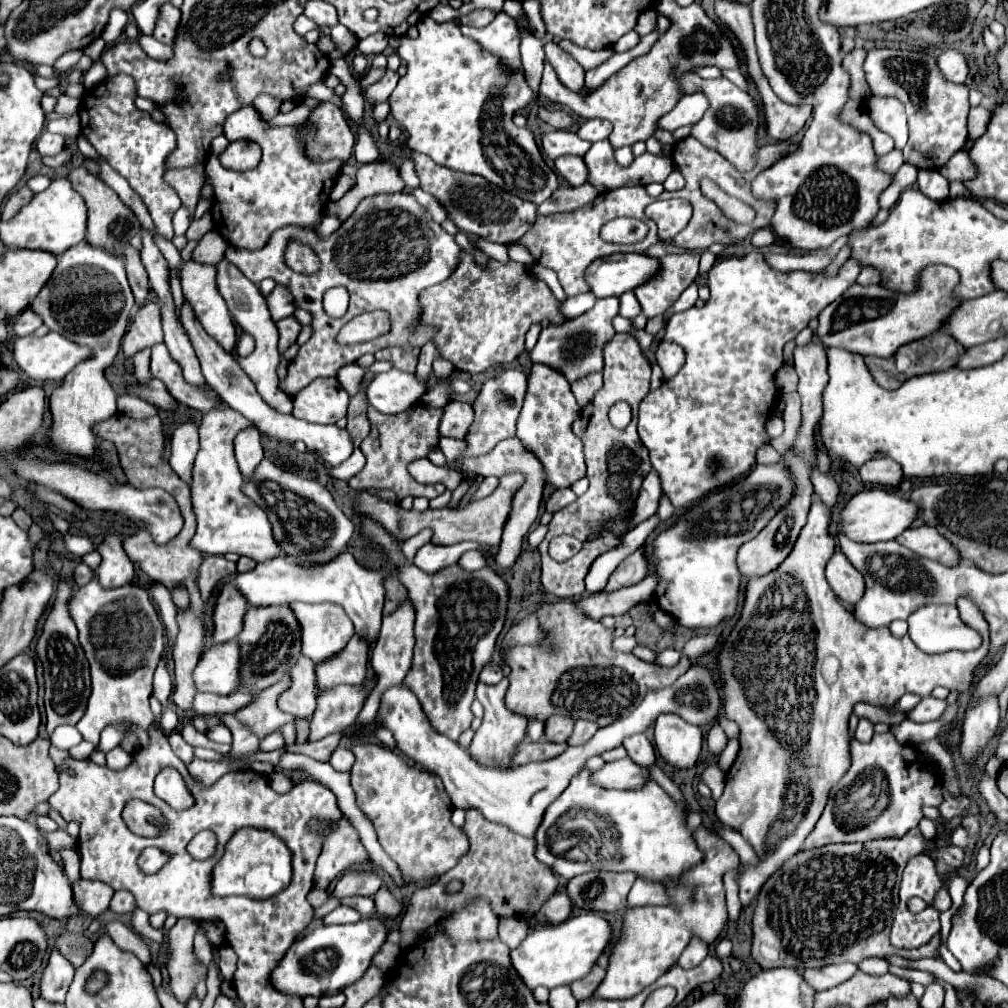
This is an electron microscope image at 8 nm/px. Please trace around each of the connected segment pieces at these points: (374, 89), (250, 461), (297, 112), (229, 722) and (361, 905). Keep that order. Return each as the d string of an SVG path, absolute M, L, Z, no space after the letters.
M386 70L384 72L384 76L378 80L378 82L374 82L374 84L370 84L368 88L366 88L366 98L368 100L372 100L374 104L380 104L380 102L386 102L388 100L388 96L392 94L392 90L396 88L396 82L398 82L398 72L392 72L392 70Z
M252 428L240 430L238 436L234 438L234 454L236 454L236 462L238 462L242 476L252 478L256 466L264 458L264 450L260 444L260 432Z
M307 97L288 113L279 113L272 118L269 123L271 126L293 126L301 124L306 120L310 110L320 101L315 98Z
M208 714L206 718L218 718L222 724L226 724L232 730L232 750L230 754L234 758L248 756L258 750L258 736L254 730L246 724L242 724L234 714Z
M352 896L345 897L344 900L340 900L342 906L350 906L354 910L358 910L362 916L372 916L374 914L374 900L373 897L365 896Z

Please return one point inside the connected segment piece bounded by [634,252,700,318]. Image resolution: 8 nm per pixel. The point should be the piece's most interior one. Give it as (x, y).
(676, 272)

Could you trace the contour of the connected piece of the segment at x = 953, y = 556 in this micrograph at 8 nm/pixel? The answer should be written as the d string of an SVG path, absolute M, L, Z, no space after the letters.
M930 526L904 530L896 538L896 542L900 542L902 546L910 548L916 554L920 554L924 558L930 558L930 560L936 560L944 566L954 566L960 560L958 552L950 546L950 542L946 538L940 538L936 528L930 528Z

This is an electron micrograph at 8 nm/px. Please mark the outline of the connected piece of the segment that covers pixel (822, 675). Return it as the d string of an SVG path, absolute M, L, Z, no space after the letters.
M816 500L810 506L808 522L802 528L792 554L788 554L788 558L772 574L748 580L742 614L728 638L722 642L714 666L714 676L722 696L722 710L740 726L742 746L726 774L726 788L716 800L716 816L724 826L738 828L760 860L758 864L740 864L736 882L742 908L752 906L764 882L800 850L824 810L828 790L844 776L844 770L848 770L848 718L852 714L852 706L856 702L865 702L883 707L908 692L924 698L936 686L964 692L972 684L974 668L984 660L984 656L988 656L990 650L988 622L978 606L964 596L956 600L960 618L982 636L982 646L972 652L954 650L928 656L918 650L908 636L896 638L888 628L868 630L866 626L860 626L838 602L824 578L824 566L834 554L834 540L828 534L828 526L830 510Z

